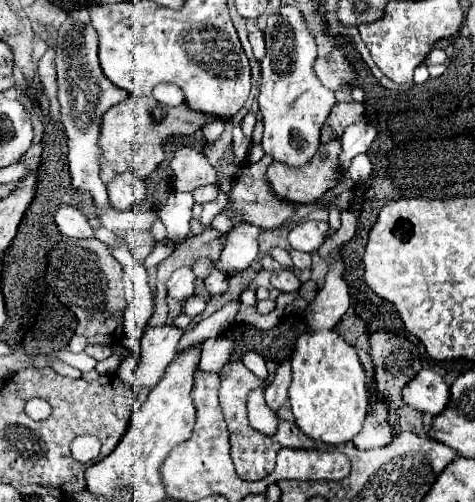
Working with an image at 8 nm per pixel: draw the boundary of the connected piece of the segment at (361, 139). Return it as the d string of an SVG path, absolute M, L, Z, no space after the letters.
M357 122L345 128L345 134L341 138L341 154L339 154L339 172L343 172L347 176L351 160L361 154L367 152L371 142L377 136L377 128L369 122Z

